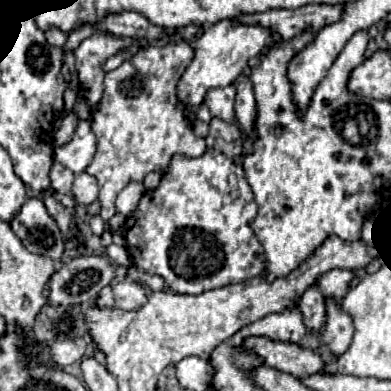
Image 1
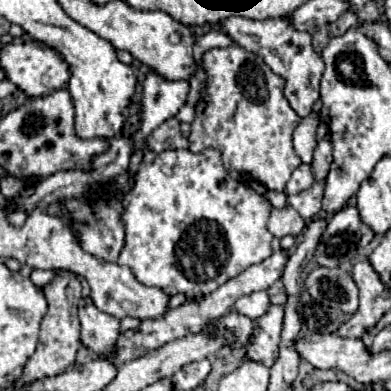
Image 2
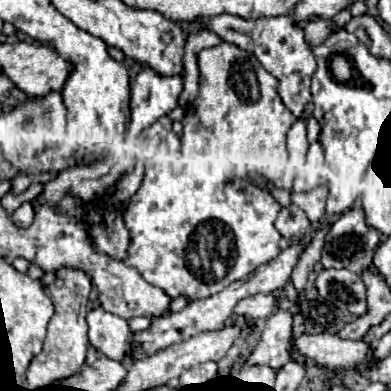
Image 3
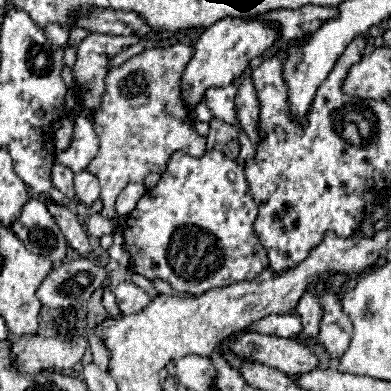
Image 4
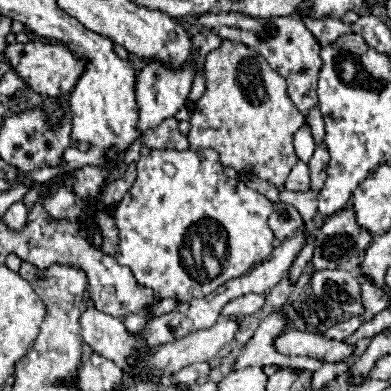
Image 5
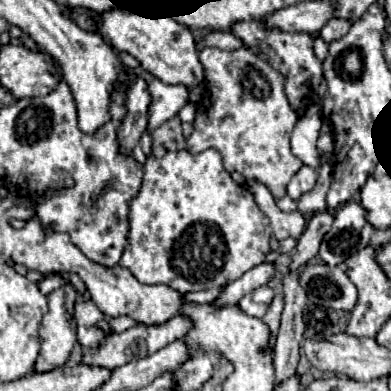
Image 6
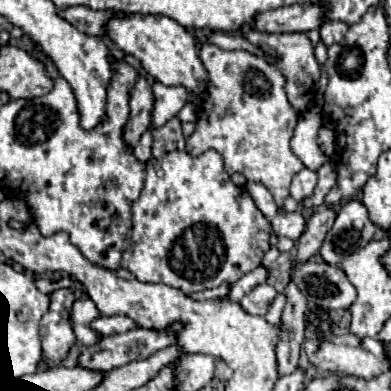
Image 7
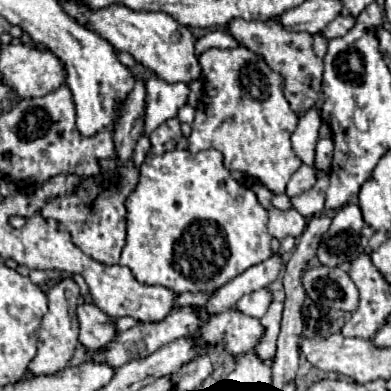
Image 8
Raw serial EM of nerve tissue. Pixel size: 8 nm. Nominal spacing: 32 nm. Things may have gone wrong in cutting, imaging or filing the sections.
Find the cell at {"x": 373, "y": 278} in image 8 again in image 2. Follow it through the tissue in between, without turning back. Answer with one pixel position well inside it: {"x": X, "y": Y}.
{"x": 375, "y": 299}

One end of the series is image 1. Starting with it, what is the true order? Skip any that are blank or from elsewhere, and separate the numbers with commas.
1, 4, 7, 6, 8, 2, 3, 5

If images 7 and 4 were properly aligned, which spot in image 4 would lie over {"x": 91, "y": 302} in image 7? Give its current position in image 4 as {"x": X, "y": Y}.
{"x": 299, "y": 302}

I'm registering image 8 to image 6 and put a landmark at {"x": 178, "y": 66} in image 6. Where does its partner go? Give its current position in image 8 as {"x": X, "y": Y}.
{"x": 178, "y": 66}

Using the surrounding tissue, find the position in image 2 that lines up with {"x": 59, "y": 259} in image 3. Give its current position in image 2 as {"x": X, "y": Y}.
{"x": 52, "y": 258}

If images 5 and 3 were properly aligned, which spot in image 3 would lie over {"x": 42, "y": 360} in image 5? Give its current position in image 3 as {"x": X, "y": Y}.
{"x": 49, "y": 361}

